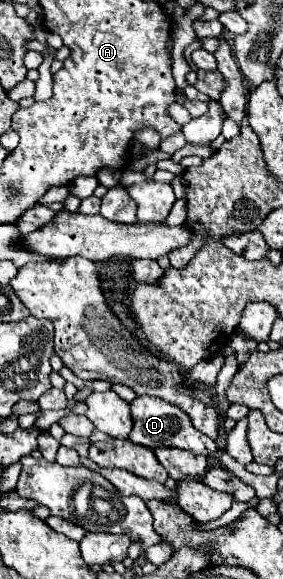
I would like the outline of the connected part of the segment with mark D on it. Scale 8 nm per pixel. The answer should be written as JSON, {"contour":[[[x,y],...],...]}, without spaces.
{"contour":[[[135,397],[131,401],[131,415],[133,415],[133,429],[129,433],[129,441],[135,445],[143,445],[143,447],[179,447],[179,449],[187,449],[199,455],[207,455],[207,457],[215,457],[217,459],[217,451],[219,447],[215,445],[215,441],[207,439],[207,435],[203,435],[201,431],[197,431],[191,425],[191,419],[175,405],[163,403],[157,397]]]}

